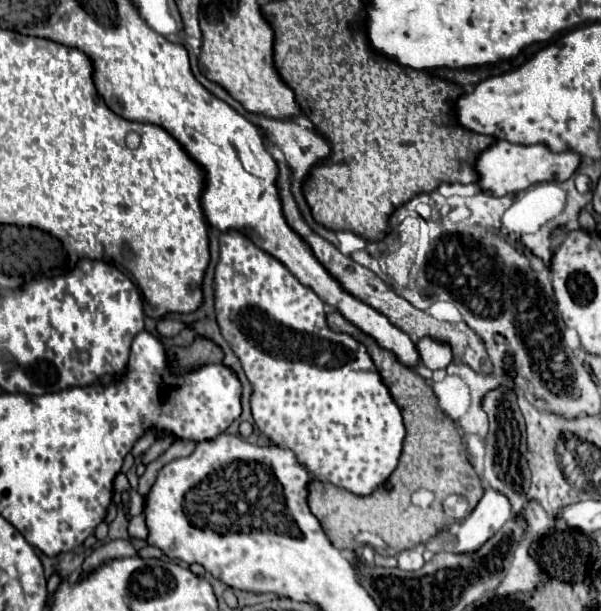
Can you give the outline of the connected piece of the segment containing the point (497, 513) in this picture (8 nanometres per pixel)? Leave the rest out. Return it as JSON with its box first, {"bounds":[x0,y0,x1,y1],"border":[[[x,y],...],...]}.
{"bounds":[453,487,513,553],"border":[[[485,487],[485,493],[479,499],[477,507],[463,521],[457,533],[457,543],[453,551],[465,553],[465,551],[479,549],[479,545],[491,539],[495,529],[499,529],[511,515],[513,515],[513,509],[509,499],[501,491]]]}

